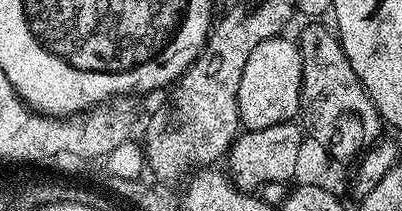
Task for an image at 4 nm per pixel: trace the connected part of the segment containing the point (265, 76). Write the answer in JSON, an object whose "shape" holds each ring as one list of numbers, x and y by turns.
{"shape":[[280,34,261,42,261,46,249,54,249,62,245,62,239,91,239,122,244,129,265,130,269,126,294,121,295,115,300,115,303,53,294,39,286,40,285,37]]}

